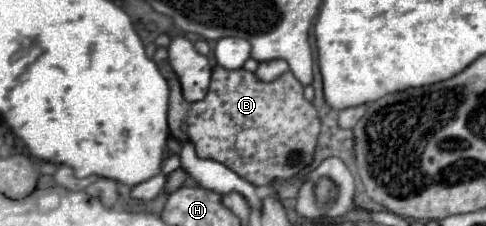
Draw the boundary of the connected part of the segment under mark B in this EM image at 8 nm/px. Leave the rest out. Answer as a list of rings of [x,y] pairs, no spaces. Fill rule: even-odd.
[[[158,49],[152,59],[166,77],[170,87],[170,107],[168,107],[170,133],[180,143],[186,143],[188,139],[194,145],[196,155],[200,159],[218,161],[252,185],[272,185],[276,181],[294,179],[306,167],[304,163],[294,167],[286,163],[290,153],[294,151],[302,153],[302,161],[312,159],[316,139],[320,133],[320,117],[316,107],[304,99],[302,95],[304,87],[296,81],[296,77],[290,71],[286,71],[272,83],[262,83],[256,79],[254,73],[246,69],[228,71],[216,65],[212,69],[212,81],[204,101],[188,103],[182,97],[176,73],[168,65],[166,49]],[[248,127],[260,131],[262,145],[258,153],[254,153],[252,157],[240,157],[234,147],[236,135]]]

